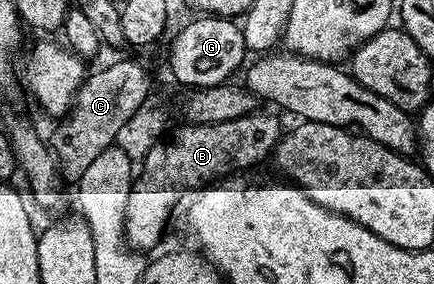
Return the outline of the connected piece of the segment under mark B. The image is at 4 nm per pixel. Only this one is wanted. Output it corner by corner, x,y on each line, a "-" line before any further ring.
257,111
255,113
248,114
247,117
239,117
238,119
226,119
226,123
214,123
213,125
193,125
191,123
180,123
180,126
173,131
169,137
161,136
157,139
153,145
150,147
149,151
142,160
142,167
144,167
144,174
140,178
135,178
134,184
129,188
127,197
124,201
124,232
122,234
123,240
126,242
127,248
132,251
140,251
136,249
152,249
160,241
160,236
164,233
164,228
168,225
168,216
176,209
176,204
184,197
184,192
187,189
192,189
191,191
199,190
201,187
211,186
213,183
219,182
221,179
227,178
224,177
227,175
231,169
244,169
247,165
252,165
255,161
260,160
262,157
266,156
273,150
276,142
280,140
282,136
282,128
272,117
267,117
263,111

